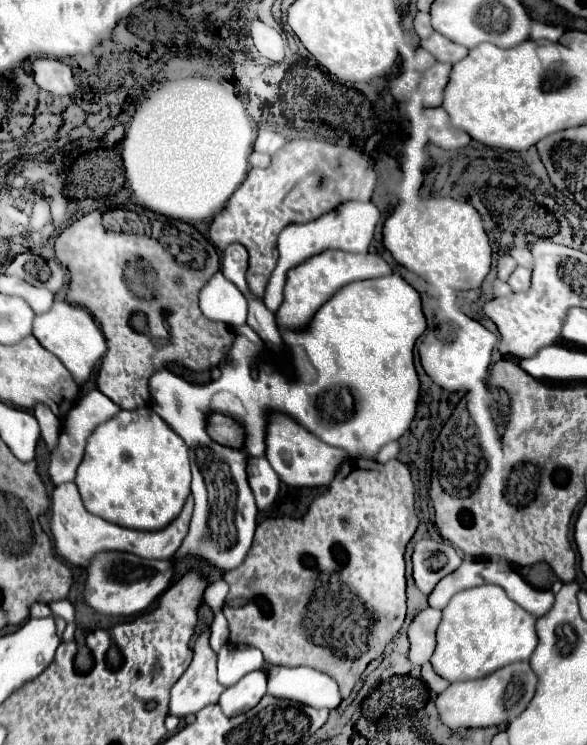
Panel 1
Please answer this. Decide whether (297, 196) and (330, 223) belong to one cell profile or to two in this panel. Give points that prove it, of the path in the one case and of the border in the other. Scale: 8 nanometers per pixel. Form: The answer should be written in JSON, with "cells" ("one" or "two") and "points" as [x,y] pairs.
{"cells":"two","points":[[271,278],[271,274],[277,267],[279,259],[278,237],[280,231],[284,230],[284,227],[291,224],[312,222],[348,201],[369,202]]}

